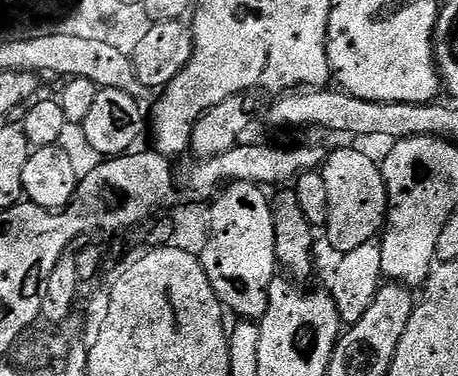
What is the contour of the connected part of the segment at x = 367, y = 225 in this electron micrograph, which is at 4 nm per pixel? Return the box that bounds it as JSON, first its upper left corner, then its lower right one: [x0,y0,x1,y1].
[321,150,387,255]

